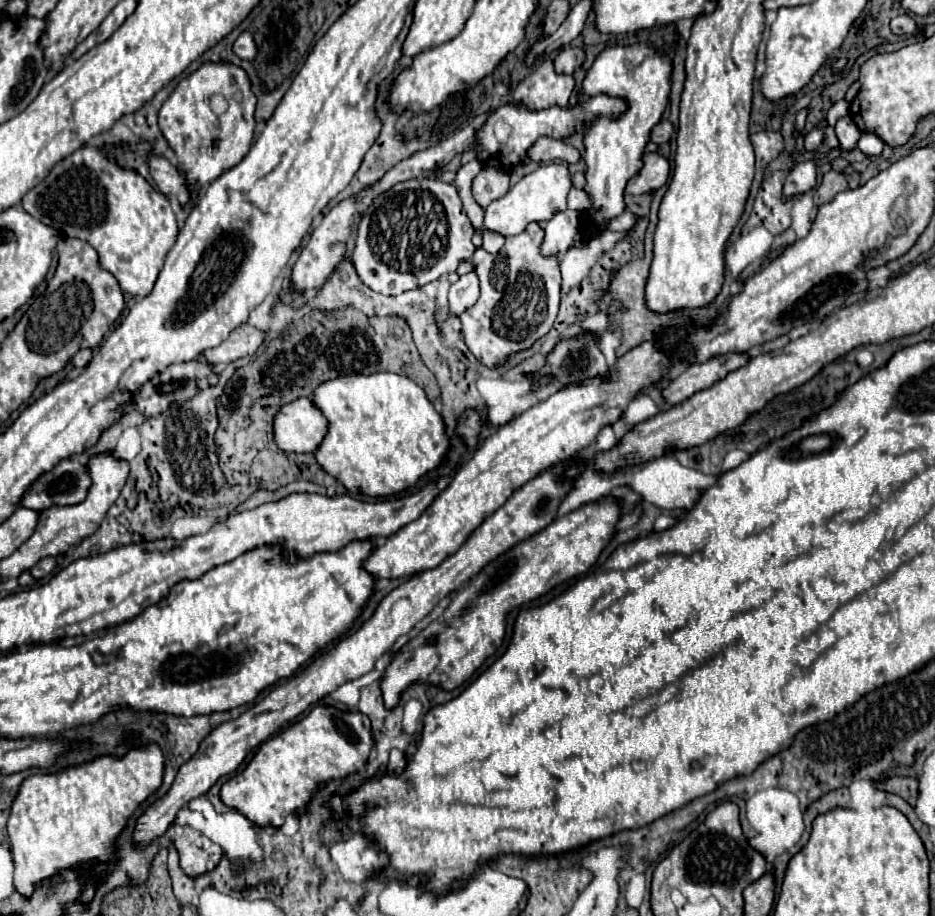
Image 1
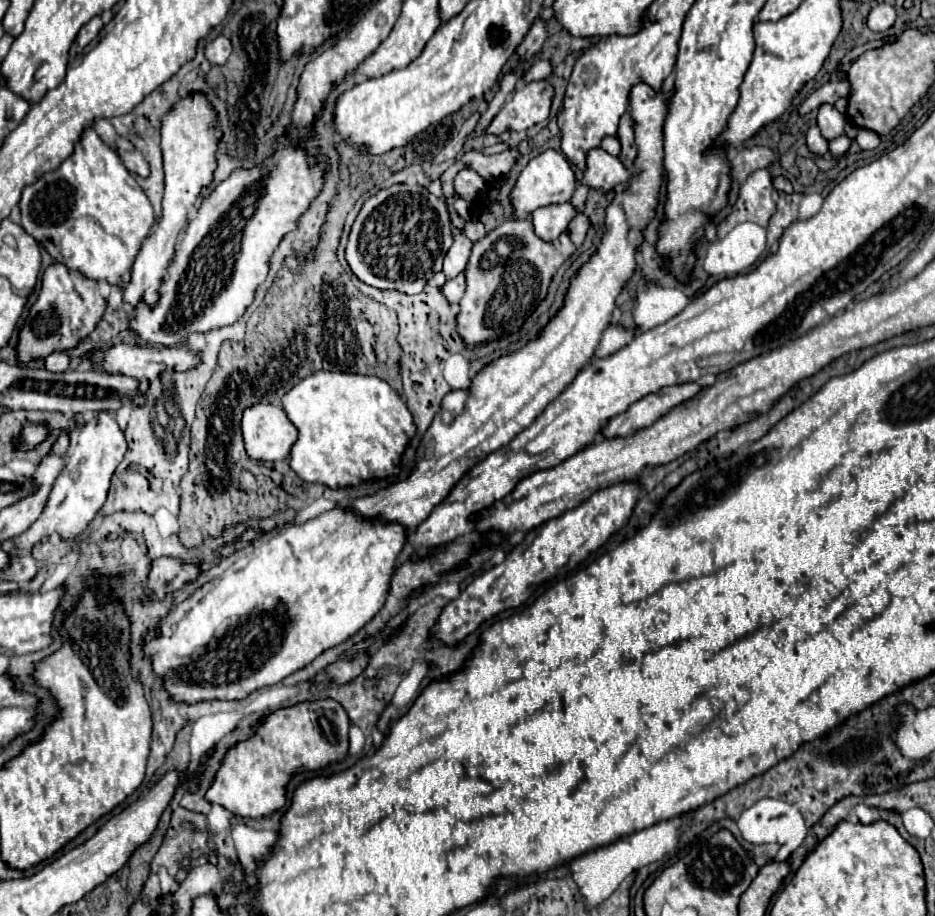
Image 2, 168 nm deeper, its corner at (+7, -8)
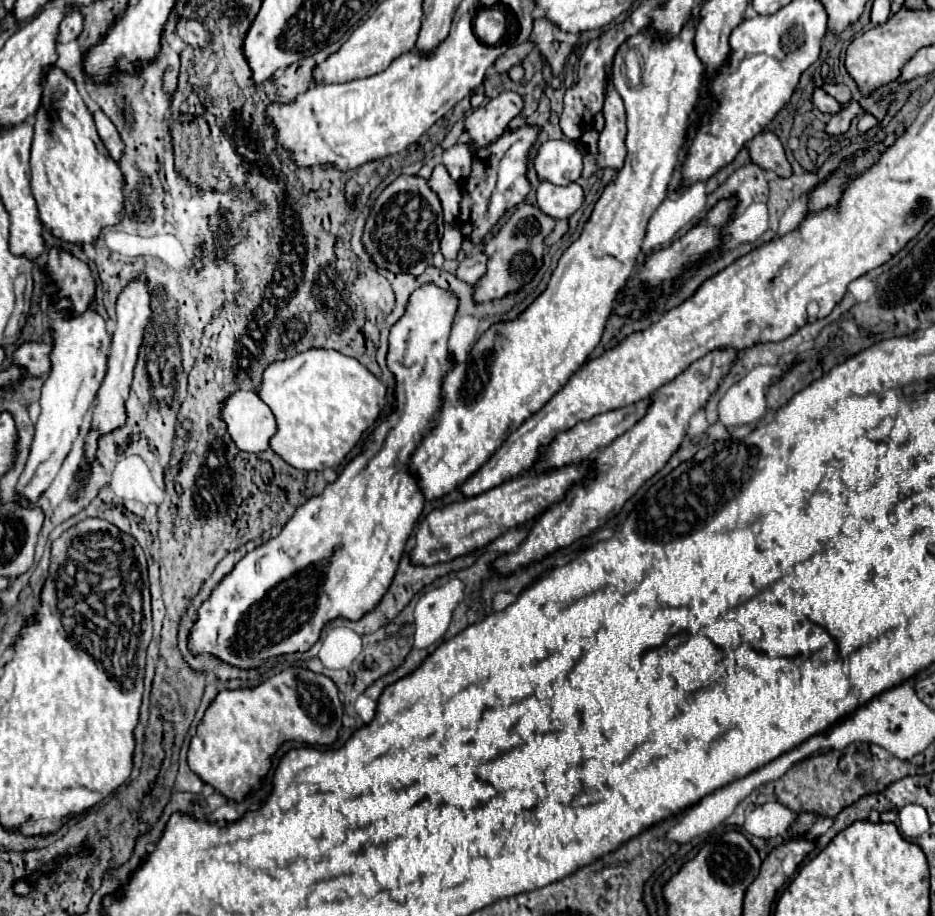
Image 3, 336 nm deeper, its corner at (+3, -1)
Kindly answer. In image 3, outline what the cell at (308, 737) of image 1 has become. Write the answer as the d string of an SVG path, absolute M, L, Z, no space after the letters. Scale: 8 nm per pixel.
M286 667L264 683L250 689L220 691L210 707L206 709L202 721L196 727L196 735L190 739L188 765L190 769L218 793L232 801L242 801L246 793L260 787L260 779L270 769L270 757L278 751L284 741L300 741L308 745L332 745L342 727L342 703L340 693L332 679L312 673L304 667Z

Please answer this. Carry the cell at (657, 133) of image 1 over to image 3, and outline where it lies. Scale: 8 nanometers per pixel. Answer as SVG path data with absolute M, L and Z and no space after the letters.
M608 81L606 95L604 95L604 129L598 137L598 151L596 155L584 155L584 171L582 177L590 177L598 169L620 169L626 159L626 113L620 95L616 93L614 85Z

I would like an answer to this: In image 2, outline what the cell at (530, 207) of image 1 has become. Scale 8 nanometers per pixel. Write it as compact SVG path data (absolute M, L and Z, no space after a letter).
M546 150L536 158L532 158L528 166L522 170L522 174L518 176L516 186L512 188L512 194L510 194L510 202L514 206L514 212L510 218L518 220L522 216L532 214L536 208L542 208L548 204L564 204L570 200L574 190L576 190L576 176L570 162L564 158L564 154L556 150Z

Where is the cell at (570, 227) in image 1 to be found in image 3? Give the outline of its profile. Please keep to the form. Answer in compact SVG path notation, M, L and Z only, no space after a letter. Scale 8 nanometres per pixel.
M542 181L538 187L538 207L554 217L566 219L570 217L584 201L582 187L578 183L572 185L552 185L550 181Z

